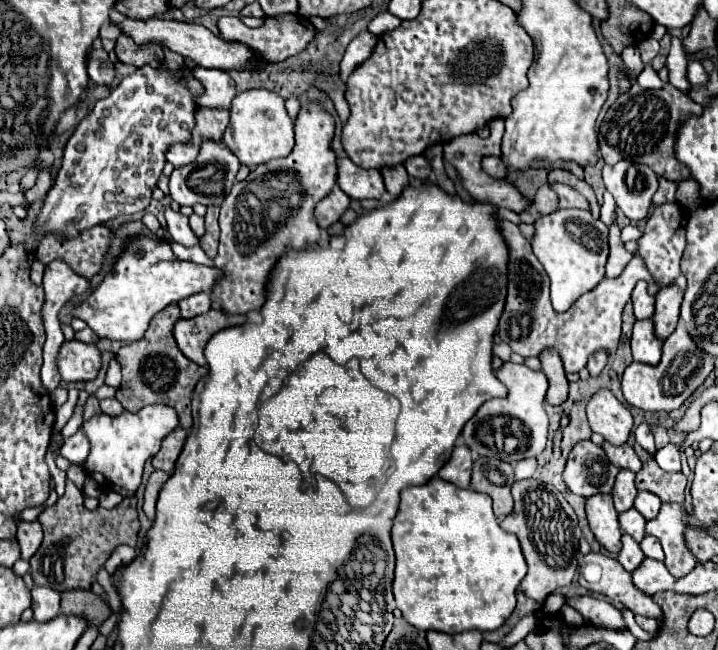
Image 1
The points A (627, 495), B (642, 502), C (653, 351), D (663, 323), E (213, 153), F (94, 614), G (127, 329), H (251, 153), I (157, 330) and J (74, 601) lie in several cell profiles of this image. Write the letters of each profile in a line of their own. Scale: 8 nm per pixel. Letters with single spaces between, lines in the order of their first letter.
A
B
C
D
E
F J
G
H
I

